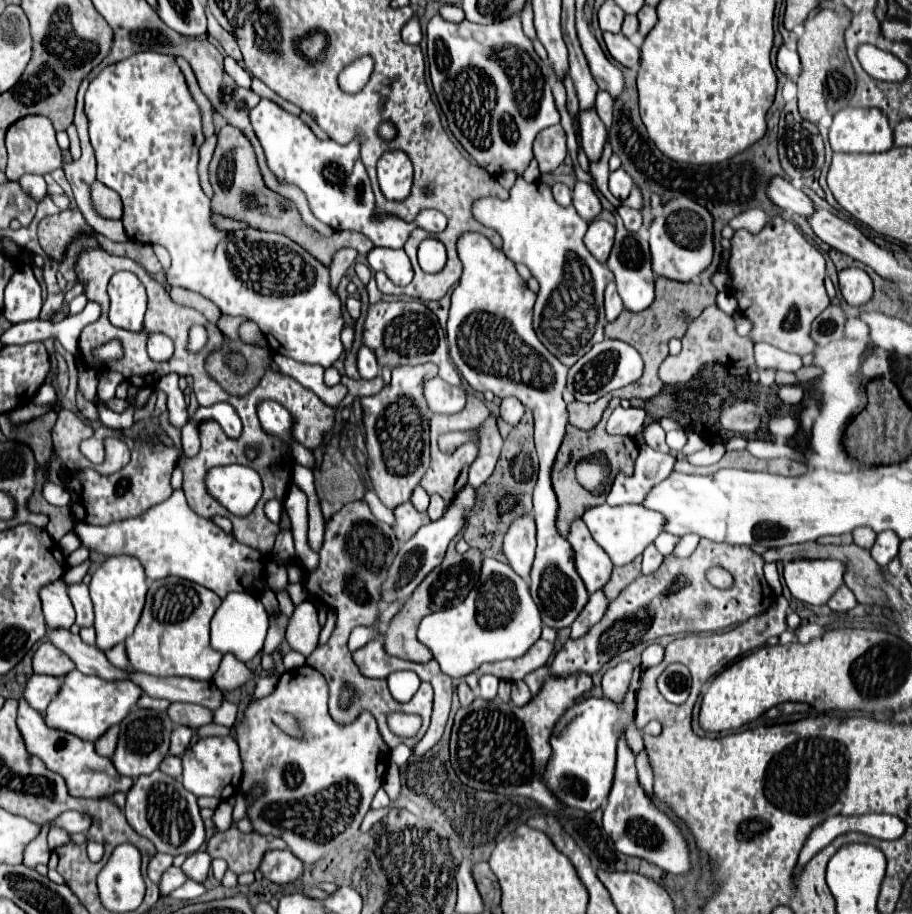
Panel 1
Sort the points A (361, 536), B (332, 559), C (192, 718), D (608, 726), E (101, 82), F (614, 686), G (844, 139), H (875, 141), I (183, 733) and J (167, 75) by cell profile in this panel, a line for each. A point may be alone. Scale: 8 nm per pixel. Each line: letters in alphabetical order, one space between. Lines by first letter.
A B
C
D
E J
F
G H
I

